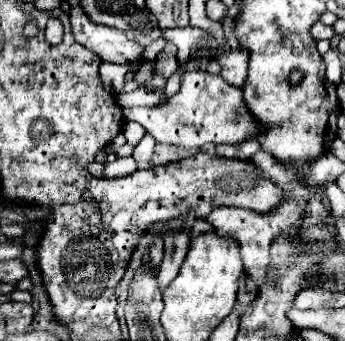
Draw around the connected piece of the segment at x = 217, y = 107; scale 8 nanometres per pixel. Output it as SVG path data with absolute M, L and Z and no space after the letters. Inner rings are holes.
M187 72L183 76L181 90L165 104L155 108L123 108L123 116L125 120L139 122L149 134L153 134L157 142L181 148L201 148L207 142L239 144L263 132L243 100L243 90L227 84L221 76L213 76L209 72Z

